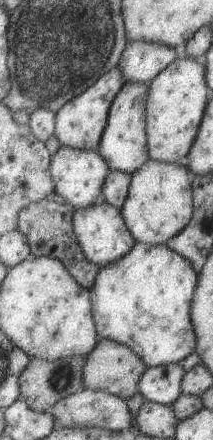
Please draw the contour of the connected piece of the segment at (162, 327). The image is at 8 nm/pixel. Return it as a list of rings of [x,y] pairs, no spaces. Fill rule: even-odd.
[[[135,241],[120,259],[99,268],[88,290],[91,316],[98,339],[111,339],[129,347],[134,355],[143,361],[146,368],[179,363],[195,351],[195,335],[189,318],[189,309],[196,280],[197,272],[190,262],[166,244],[150,245]]]

